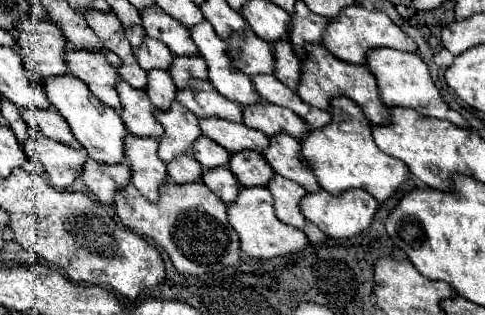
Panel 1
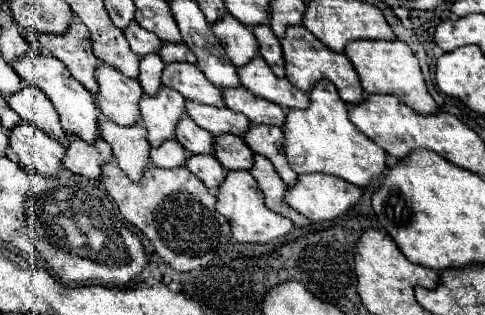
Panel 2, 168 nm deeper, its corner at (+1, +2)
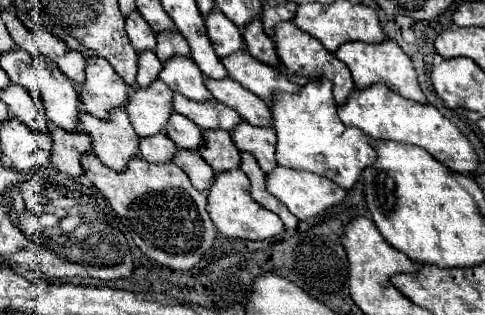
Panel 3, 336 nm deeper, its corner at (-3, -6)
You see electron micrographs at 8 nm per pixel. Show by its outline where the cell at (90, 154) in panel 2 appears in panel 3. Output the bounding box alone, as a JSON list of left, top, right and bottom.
[48,122,92,176]

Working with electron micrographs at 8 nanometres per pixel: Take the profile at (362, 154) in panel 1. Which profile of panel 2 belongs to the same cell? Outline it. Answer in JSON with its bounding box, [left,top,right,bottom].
[282,80,386,188]

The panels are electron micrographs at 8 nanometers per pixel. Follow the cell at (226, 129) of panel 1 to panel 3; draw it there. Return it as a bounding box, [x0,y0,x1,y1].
[174,94,242,132]

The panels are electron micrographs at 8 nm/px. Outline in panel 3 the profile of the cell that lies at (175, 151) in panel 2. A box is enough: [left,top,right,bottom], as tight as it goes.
[140,132,178,164]

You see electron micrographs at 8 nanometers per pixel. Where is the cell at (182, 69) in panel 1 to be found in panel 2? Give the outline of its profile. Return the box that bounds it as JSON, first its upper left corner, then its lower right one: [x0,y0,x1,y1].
[158,42,196,64]

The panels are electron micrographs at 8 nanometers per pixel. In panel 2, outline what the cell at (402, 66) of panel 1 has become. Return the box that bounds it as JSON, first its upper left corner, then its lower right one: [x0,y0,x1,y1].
[344,40,438,114]

